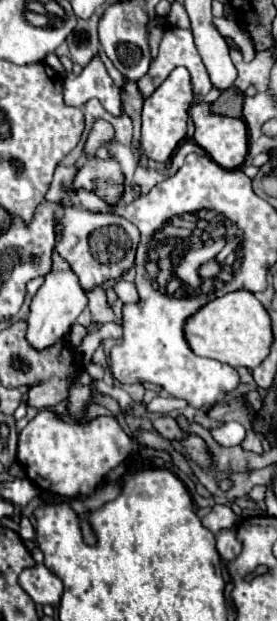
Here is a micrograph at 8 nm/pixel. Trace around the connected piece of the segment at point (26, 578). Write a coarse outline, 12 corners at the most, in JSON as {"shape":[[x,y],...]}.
{"shape":[[39,549],[35,565],[23,569],[19,585],[35,603],[57,605],[63,581],[45,567]]}

